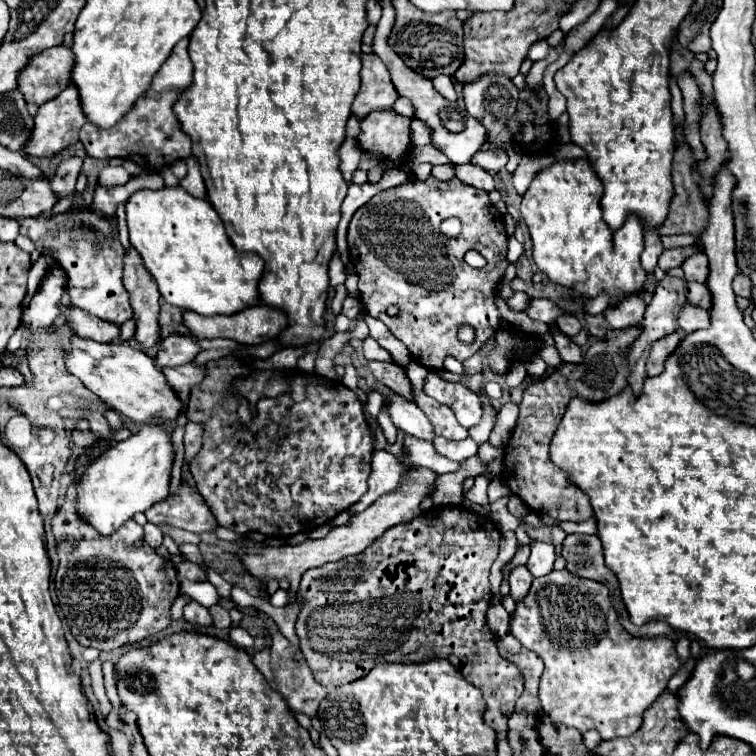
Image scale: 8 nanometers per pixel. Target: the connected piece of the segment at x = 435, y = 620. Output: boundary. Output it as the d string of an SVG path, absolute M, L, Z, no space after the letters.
M436 506L420 516L416 516L414 520L410 520L408 524L398 524L396 528L388 528L388 532L384 532L378 540L374 540L364 552L360 552L360 556L350 556L338 562L328 562L320 568L312 568L308 572L304 572L300 588L296 592L296 598L302 604L300 616L298 616L298 624L296 624L296 634L300 638L300 648L306 656L306 662L310 666L310 670L314 672L316 680L322 686L344 686L352 680L358 680L360 676L366 676L376 664L386 664L386 662L426 662L432 658L446 658L450 660L450 664L454 664L464 680L468 680L470 684L474 684L476 688L480 688L482 698L486 702L486 710L484 710L484 722L494 728L498 734L506 734L508 730L508 718L512 714L512 708L516 704L516 700L522 694L522 686L524 680L520 676L520 670L506 662L498 650L496 650L496 636L490 632L488 624L486 624L486 610L488 610L488 602L490 602L490 582L488 582L488 574L490 574L490 566L498 556L498 546L500 546L500 530L496 528L496 524L482 514L476 514L464 506Z

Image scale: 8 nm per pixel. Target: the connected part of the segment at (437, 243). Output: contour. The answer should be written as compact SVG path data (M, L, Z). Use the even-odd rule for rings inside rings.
M408 176L404 184L376 194L368 204L356 210L348 228L348 246L350 260L360 278L358 290L362 306L370 316L382 320L388 330L406 344L412 358L430 372L438 372L446 356L454 356L460 362L468 360L498 330L500 312L494 300L494 290L504 280L504 272L510 264L506 258L508 234L504 218L492 206L486 190L468 186L458 178L452 178L452 182L440 182L434 176L428 176L426 180ZM452 216L462 220L462 234L458 238L448 238L440 232L440 222ZM466 250L478 250L488 264L484 268L468 266L464 262ZM388 306L398 306L400 312L396 316L388 316ZM462 326L470 326L474 330L472 344L460 342L458 332Z

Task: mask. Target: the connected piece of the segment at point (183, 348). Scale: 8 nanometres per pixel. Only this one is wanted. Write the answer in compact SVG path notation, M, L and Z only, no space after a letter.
M172 334L166 340L162 340L160 350L156 354L156 366L164 368L164 366L180 366L186 364L190 360L194 360L194 356L200 352L200 346L190 338L190 336L178 336Z

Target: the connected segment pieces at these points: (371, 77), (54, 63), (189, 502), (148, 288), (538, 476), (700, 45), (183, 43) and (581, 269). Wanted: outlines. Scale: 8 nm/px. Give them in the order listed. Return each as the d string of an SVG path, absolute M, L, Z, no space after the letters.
M376 54L362 56L362 86L352 104L352 112L364 118L368 112L378 108L392 108L398 98L396 88L390 82L390 72L386 64Z
M54 46L28 60L18 72L18 90L28 104L42 106L70 84L74 56L70 48Z
M182 484L174 496L168 496L144 514L152 524L170 524L196 534L216 528L216 520L204 504L204 498L192 492L188 484Z
M134 250L126 254L124 286L130 294L130 304L136 318L136 340L144 348L150 348L156 344L160 336L160 326L158 326L160 292L156 284L152 284L152 278L144 270L144 264L140 264L140 256L136 256Z
M644 322L622 330L608 330L604 340L598 340L588 348L580 364L562 364L550 378L526 388L516 428L506 446L502 478L508 484L510 492L522 498L524 504L530 506L534 512L570 522L586 522L588 518L592 518L592 506L588 502L588 496L576 486L568 484L564 472L550 462L548 446L572 396L582 396L590 402L598 402L618 394L628 384L628 352L636 338L642 334L642 328Z
M704 28L704 32L690 44L692 52L708 52L710 50L710 34L708 28Z
M188 38L180 40L176 48L172 50L172 56L162 64L160 72L156 72L150 90L134 104L132 112L120 120L120 124L102 130L96 128L94 124L86 122L84 128L80 130L80 142L84 144L86 152L94 158L124 158L124 160L134 160L142 168L148 166L150 170L158 170L164 166L170 166L172 162L180 158L190 156L190 140L186 134L180 130L178 120L172 114L172 104L176 102L178 94L188 88L192 82L192 60L188 56Z
M588 158L554 162L534 176L522 196L520 212L534 242L532 258L552 282L586 296L608 290L612 302L618 302L640 292L646 280L646 272L640 266L644 228L636 214L630 214L620 230L612 230L604 222L600 208L602 182L592 170Z

